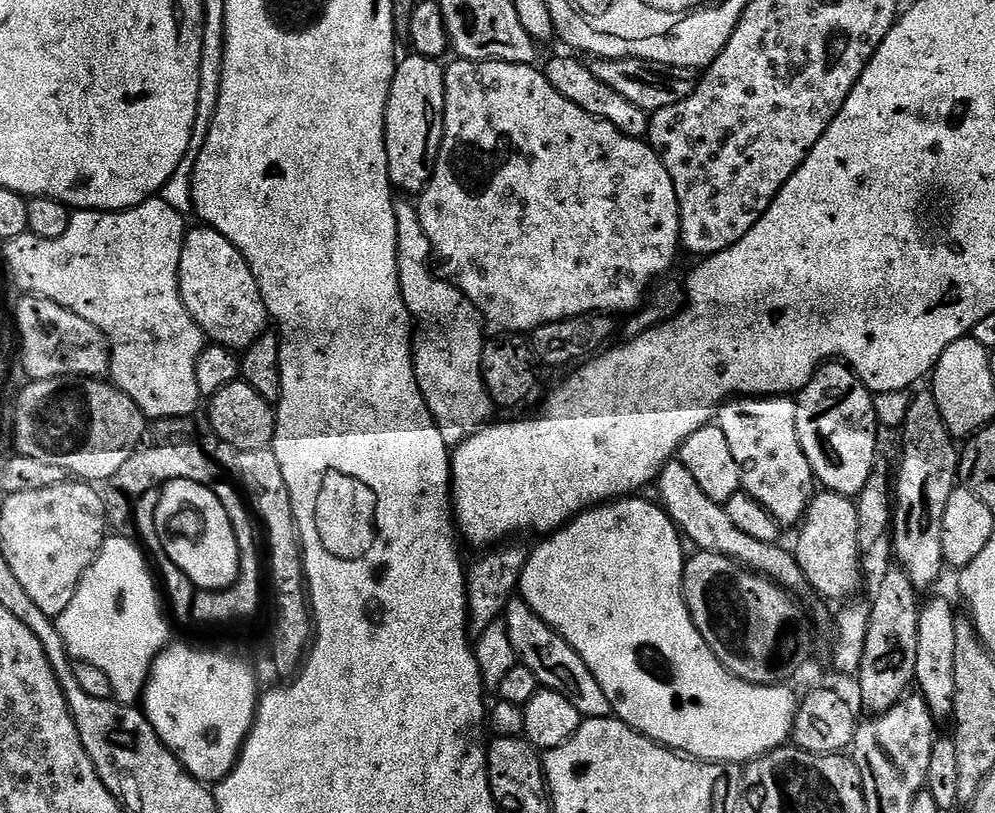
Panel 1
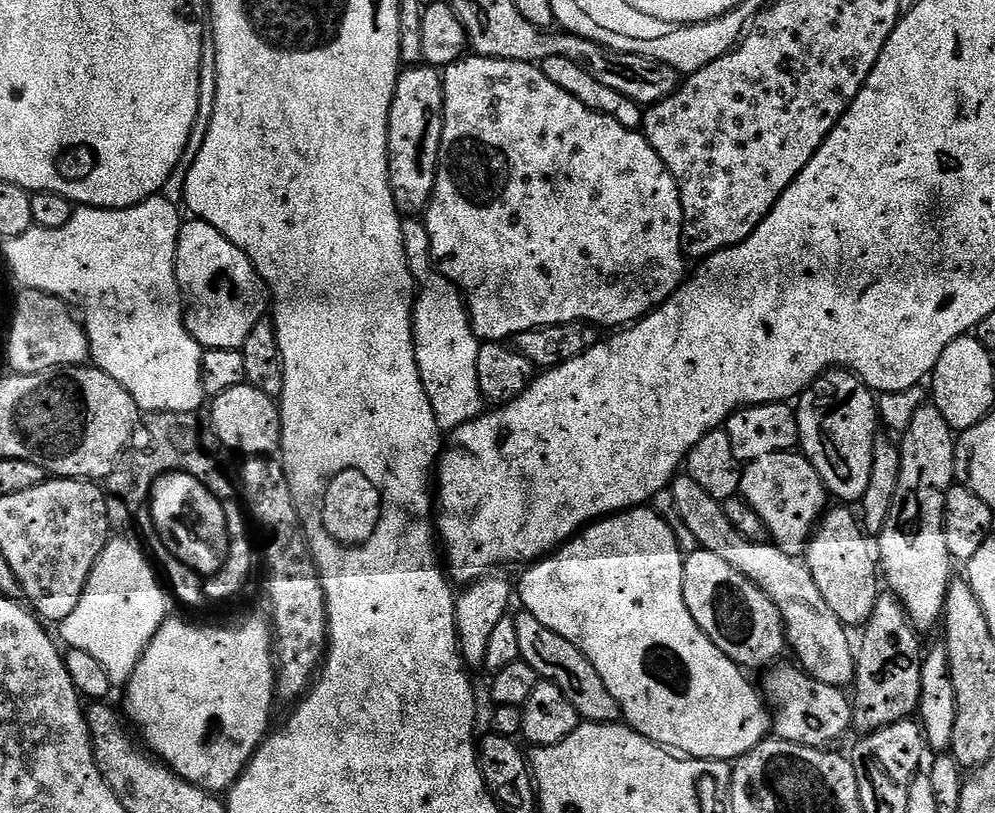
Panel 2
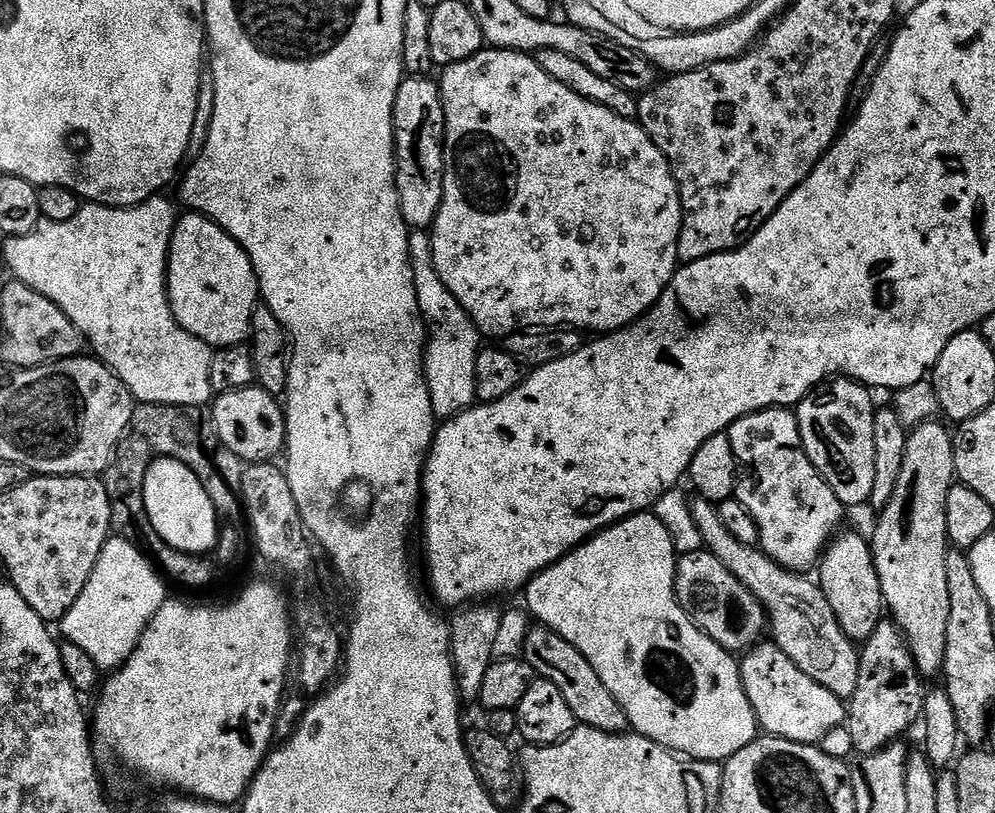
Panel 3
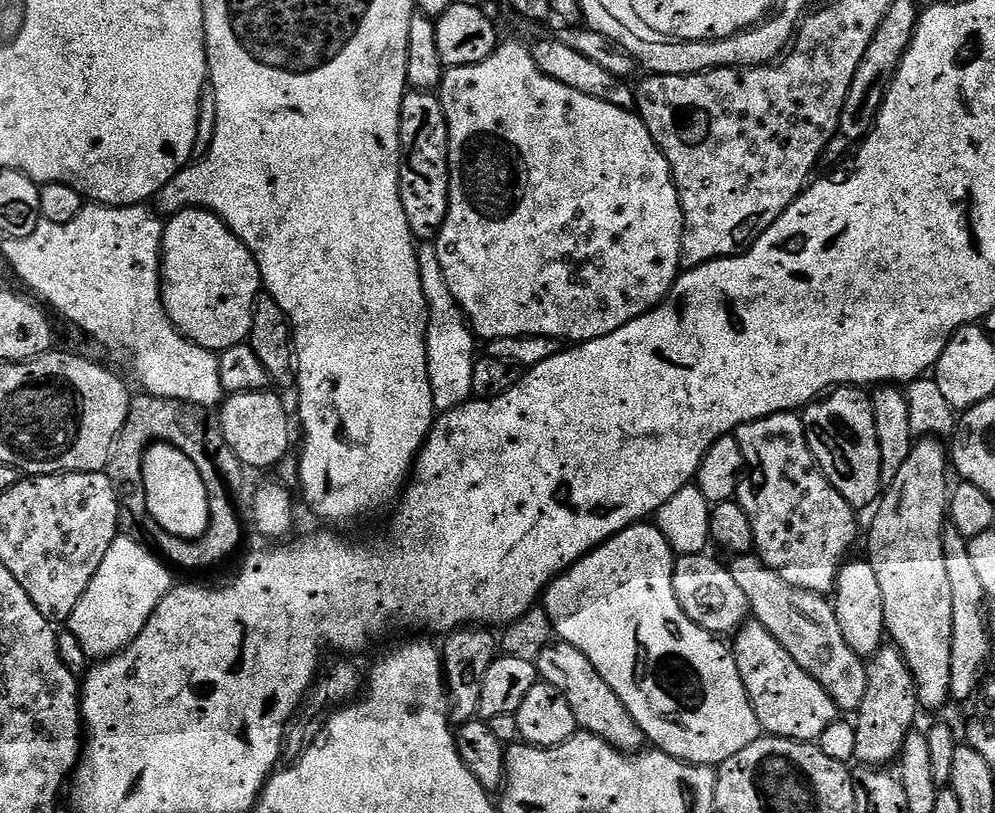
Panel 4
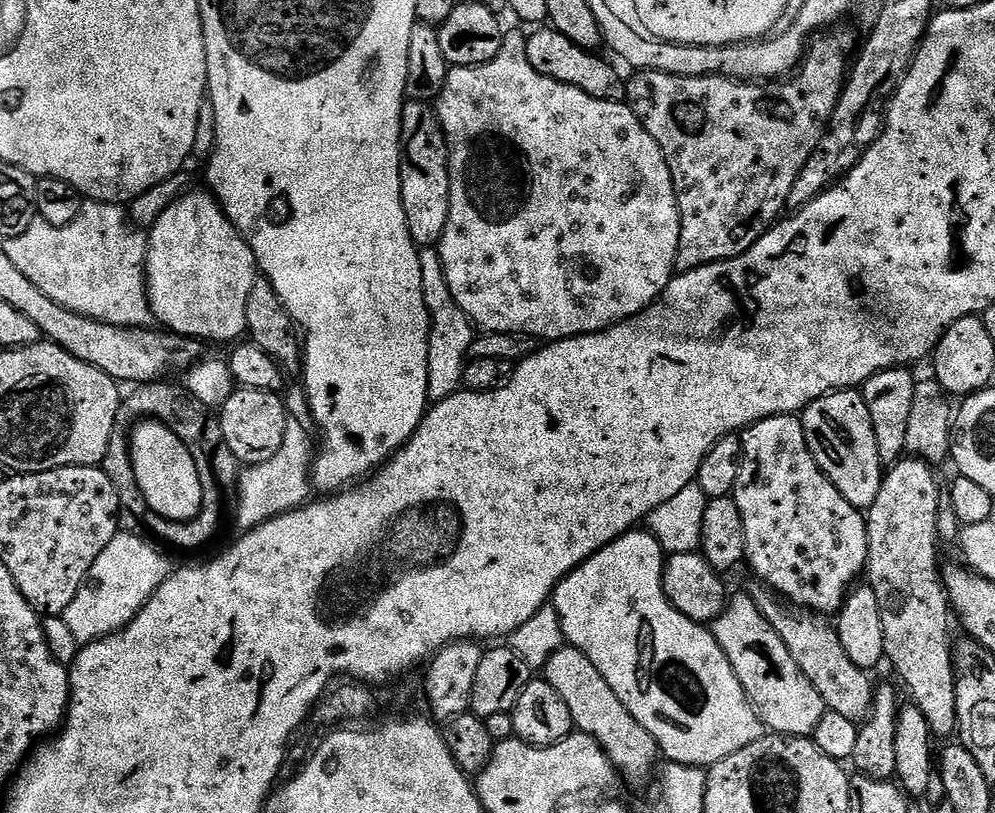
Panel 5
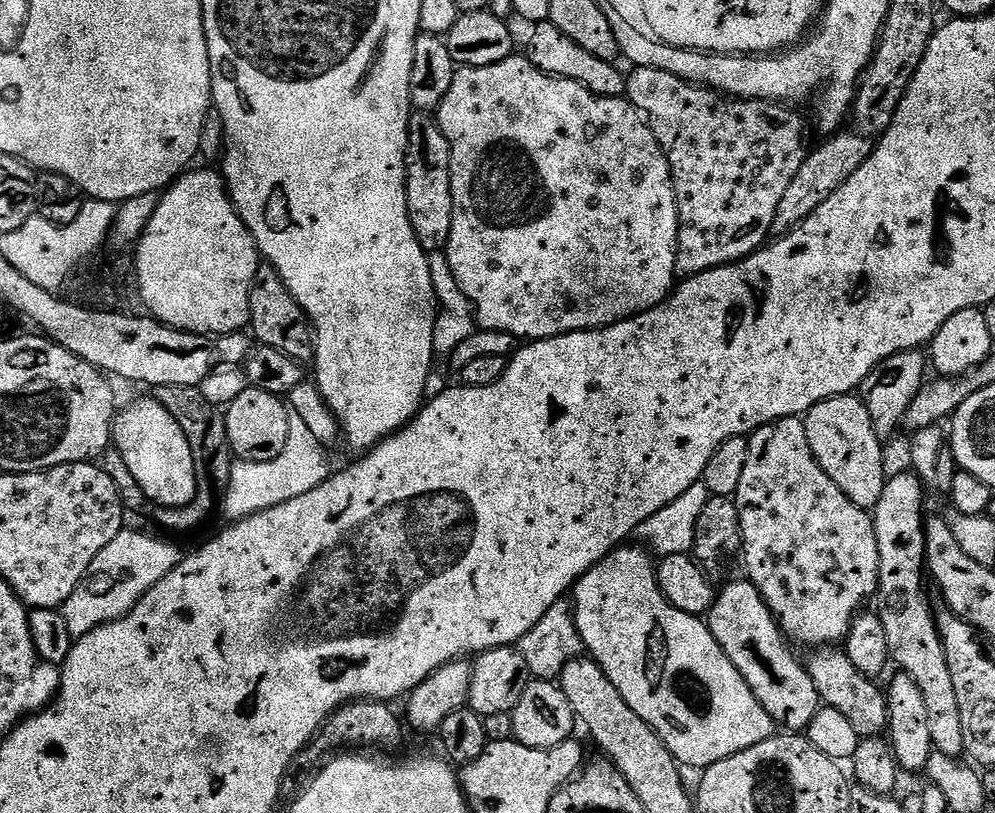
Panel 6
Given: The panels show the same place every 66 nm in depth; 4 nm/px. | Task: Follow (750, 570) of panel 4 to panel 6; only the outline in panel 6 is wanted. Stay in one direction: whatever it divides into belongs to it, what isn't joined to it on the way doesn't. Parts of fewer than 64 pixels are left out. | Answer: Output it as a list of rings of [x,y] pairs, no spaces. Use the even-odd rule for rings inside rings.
[[[820,646],[809,660],[806,667],[818,690],[821,705],[838,710],[850,721],[850,726],[861,738],[866,736],[883,737],[888,730],[888,697],[883,687],[866,674],[862,674],[850,662],[847,651],[836,646]]]

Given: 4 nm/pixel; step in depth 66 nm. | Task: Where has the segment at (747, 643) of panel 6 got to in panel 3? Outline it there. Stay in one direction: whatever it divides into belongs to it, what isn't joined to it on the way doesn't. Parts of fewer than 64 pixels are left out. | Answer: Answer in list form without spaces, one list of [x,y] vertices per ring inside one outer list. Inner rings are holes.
[[[761,642],[743,653],[739,661],[742,686],[756,715],[757,725],[767,735],[799,744],[819,745],[846,720],[845,701],[839,700],[826,686],[818,686],[810,674],[802,674],[774,642]]]

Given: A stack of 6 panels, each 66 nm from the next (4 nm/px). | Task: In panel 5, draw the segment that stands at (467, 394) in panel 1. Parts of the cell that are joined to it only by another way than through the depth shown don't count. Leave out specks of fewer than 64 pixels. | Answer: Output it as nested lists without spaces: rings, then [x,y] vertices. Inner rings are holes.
[[[435,247],[423,249],[420,253],[422,266],[422,290],[426,298],[428,313],[432,315],[432,325],[428,335],[428,398],[435,402],[450,398],[461,391],[464,379],[464,365],[470,359],[474,325],[460,309],[450,286],[446,286],[446,274]]]

